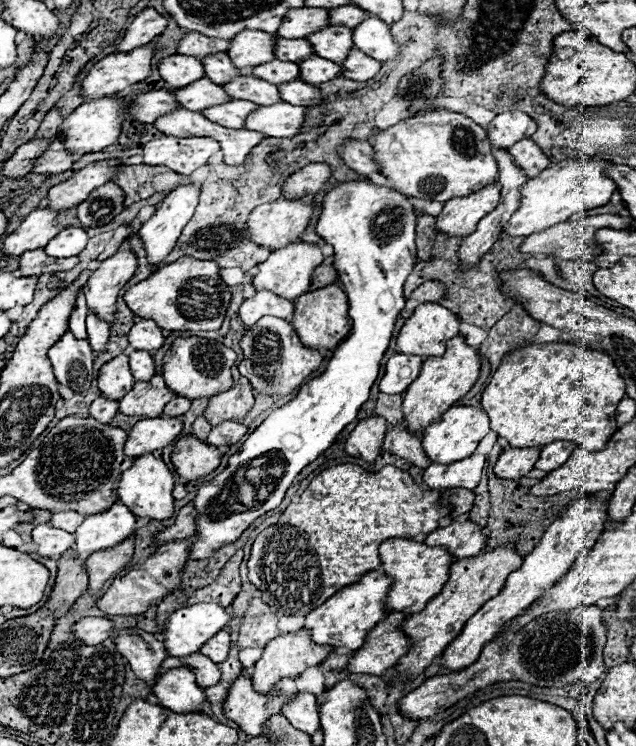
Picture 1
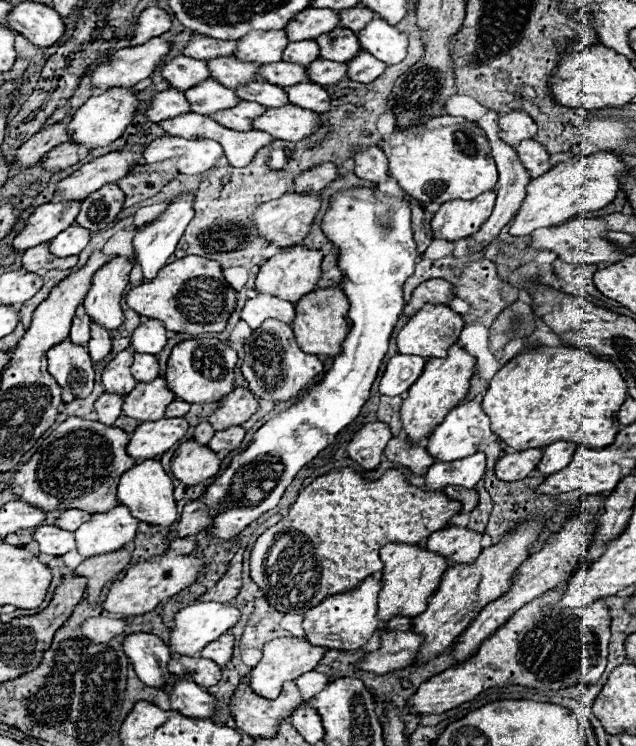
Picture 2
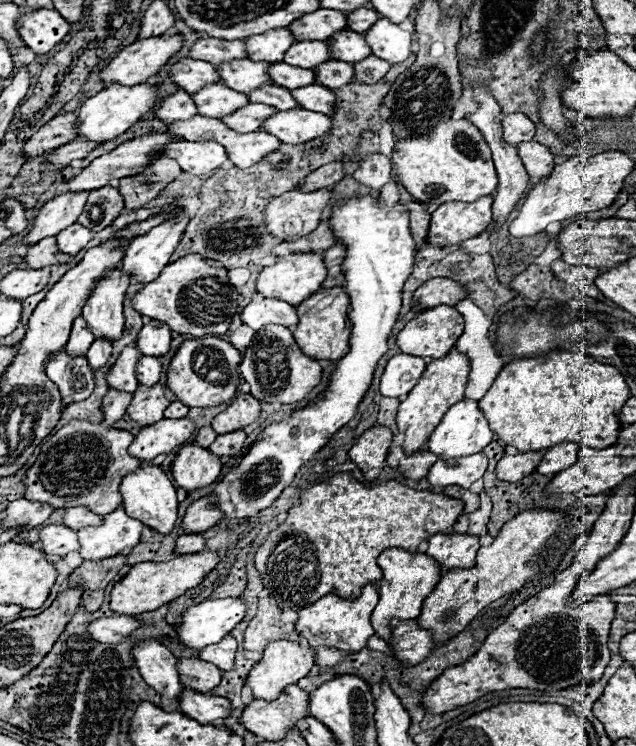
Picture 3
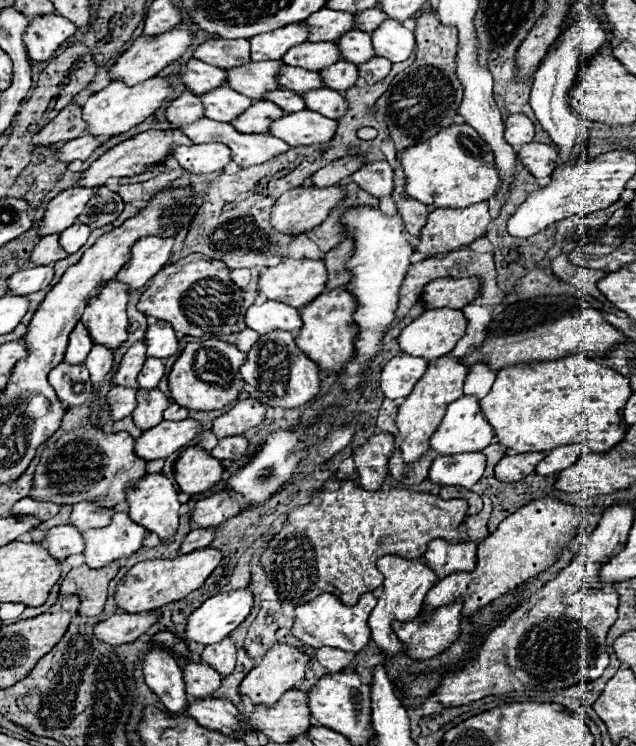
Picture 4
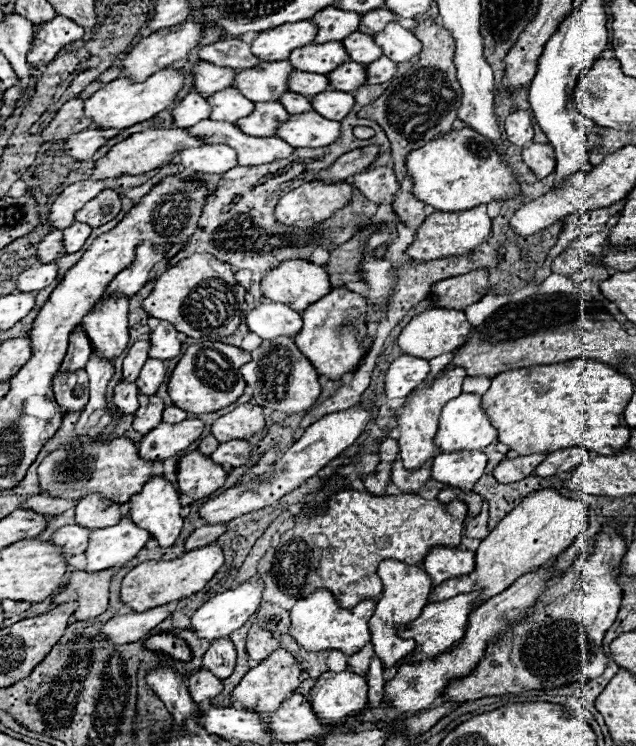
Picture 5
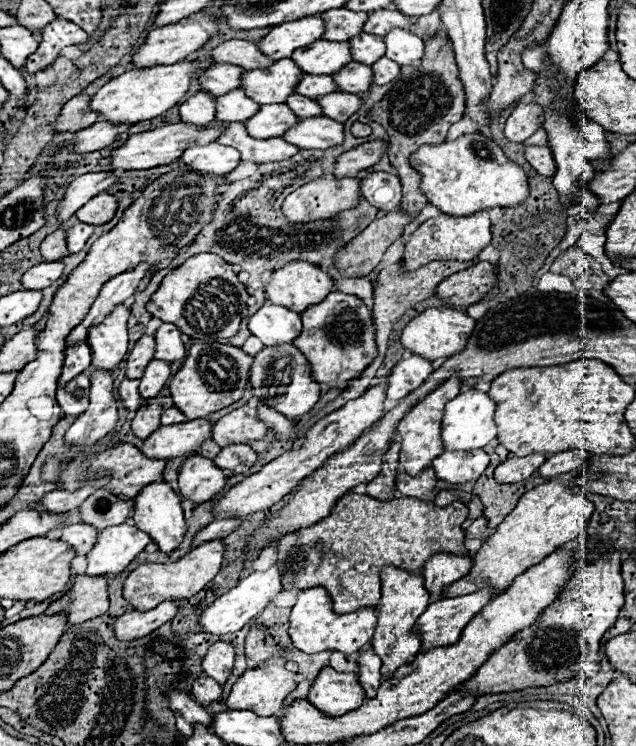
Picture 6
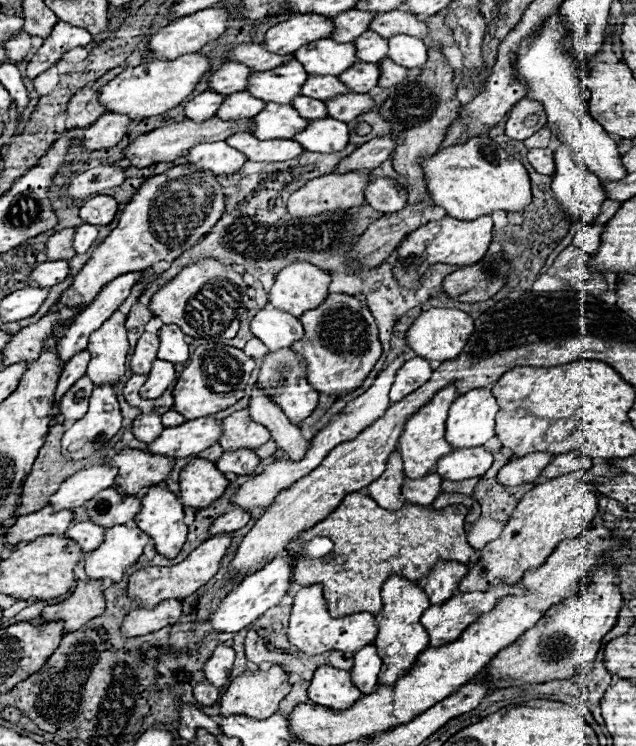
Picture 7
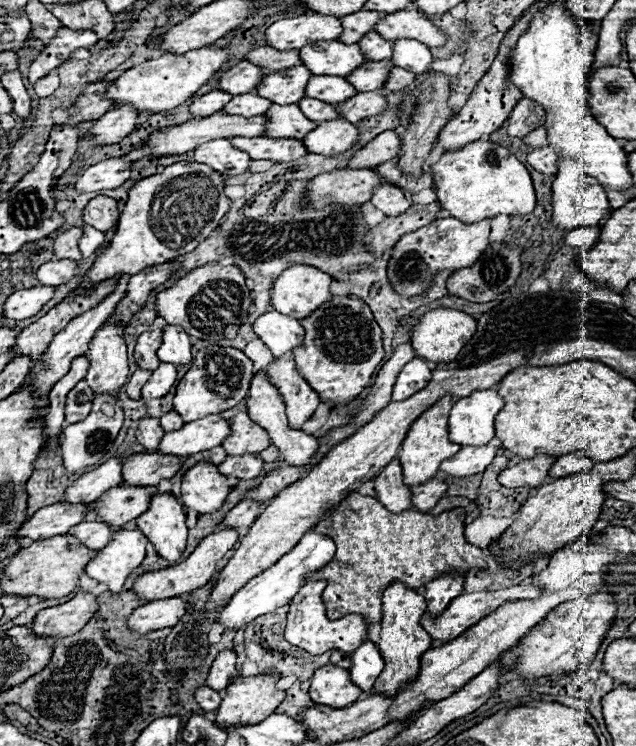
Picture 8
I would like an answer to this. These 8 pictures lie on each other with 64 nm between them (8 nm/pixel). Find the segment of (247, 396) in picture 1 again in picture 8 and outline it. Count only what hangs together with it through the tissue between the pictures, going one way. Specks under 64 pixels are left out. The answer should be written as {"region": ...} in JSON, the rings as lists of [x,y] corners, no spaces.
{"region":[[[238,412],[234,418],[230,418],[230,436],[222,442],[222,448],[232,454],[258,454],[260,450],[270,446],[268,432],[262,430],[258,424],[254,424],[246,412]]]}

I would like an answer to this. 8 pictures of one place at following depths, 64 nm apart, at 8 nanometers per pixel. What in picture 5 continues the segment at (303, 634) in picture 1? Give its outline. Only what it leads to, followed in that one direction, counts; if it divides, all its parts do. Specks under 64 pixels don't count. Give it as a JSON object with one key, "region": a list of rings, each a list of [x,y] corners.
{"region":[[[278,648],[242,678],[242,682],[232,692],[232,698],[234,702],[240,702],[242,706],[252,708],[256,712],[274,712],[280,706],[280,702],[286,700],[300,686],[300,674],[302,668],[296,656],[284,648]]]}

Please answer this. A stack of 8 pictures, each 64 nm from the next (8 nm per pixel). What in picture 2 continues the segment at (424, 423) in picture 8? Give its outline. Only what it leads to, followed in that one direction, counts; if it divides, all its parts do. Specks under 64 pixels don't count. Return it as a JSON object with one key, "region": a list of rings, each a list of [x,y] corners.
{"region":[[[452,344],[448,348],[446,358],[430,358],[426,362],[422,376],[410,386],[408,396],[402,400],[402,408],[400,408],[402,430],[406,432],[408,440],[422,442],[424,438],[430,436],[430,432],[444,420],[446,412],[468,394],[474,368],[476,368],[476,358],[458,344]]]}

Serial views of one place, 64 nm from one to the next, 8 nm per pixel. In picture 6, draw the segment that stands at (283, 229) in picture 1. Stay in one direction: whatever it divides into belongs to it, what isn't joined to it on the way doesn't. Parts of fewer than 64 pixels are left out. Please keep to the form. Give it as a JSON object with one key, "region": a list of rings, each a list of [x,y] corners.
{"region":[[[322,176],[314,182],[308,182],[304,186],[300,186],[296,192],[288,194],[280,212],[284,218],[288,218],[290,222],[298,222],[298,224],[306,224],[306,222],[314,222],[314,220],[324,220],[330,218],[342,210],[354,208],[358,204],[358,196],[360,196],[360,186],[358,186],[358,178],[334,178],[334,176]]]}

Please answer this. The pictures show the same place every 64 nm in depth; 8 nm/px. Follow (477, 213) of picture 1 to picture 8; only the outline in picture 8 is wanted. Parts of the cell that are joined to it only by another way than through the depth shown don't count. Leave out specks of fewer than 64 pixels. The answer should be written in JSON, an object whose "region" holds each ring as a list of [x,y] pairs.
{"region":[[[456,218],[434,220],[428,226],[402,236],[400,242],[392,248],[392,258],[388,262],[390,284],[402,296],[422,294],[426,288],[430,288],[432,278],[440,270],[448,268],[456,272],[460,268],[472,266],[488,248],[488,236],[490,236],[490,218],[474,224],[464,224]]]}

